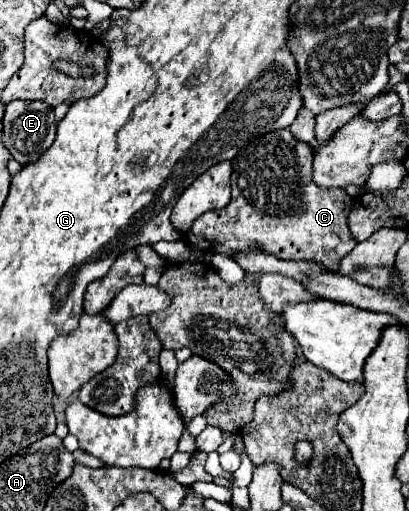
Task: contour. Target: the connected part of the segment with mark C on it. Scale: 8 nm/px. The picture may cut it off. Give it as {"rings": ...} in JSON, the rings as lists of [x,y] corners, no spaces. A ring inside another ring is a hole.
{"rings":[[[280,129],[266,133],[238,151],[232,159],[232,199],[220,211],[208,211],[200,215],[192,229],[186,233],[188,243],[200,247],[204,253],[224,253],[232,255],[234,251],[244,251],[250,245],[258,245],[264,251],[280,257],[280,259],[304,259],[304,261],[320,261],[330,271],[340,267],[344,255],[354,249],[354,237],[348,229],[348,215],[352,207],[352,197],[346,189],[320,189],[312,181],[312,159],[314,151],[308,143],[294,139],[290,129]]]}

